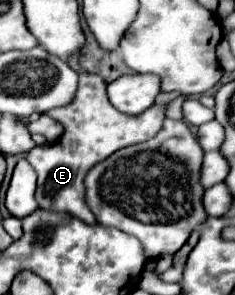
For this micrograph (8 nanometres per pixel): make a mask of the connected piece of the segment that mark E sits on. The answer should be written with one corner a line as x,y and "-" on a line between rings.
73,54
67,58
67,64
79,74
79,90
75,100
69,106
47,110
47,114
63,124
63,134
57,142
49,146
35,146
27,152
27,162
37,172
37,192
35,200
39,208
43,210
61,210
67,214
73,214
75,218
81,218
87,224
95,224
93,212
89,210
85,202
85,174
89,172
89,166
95,166
95,162
103,162
109,158
109,154
131,146
145,142
153,138
165,120
165,110
159,106
151,106
145,110
139,118
121,114
109,100
107,100
107,84
99,74
91,74
81,70
79,56

